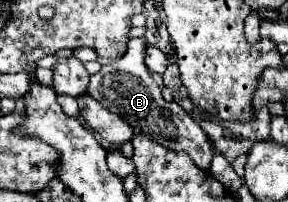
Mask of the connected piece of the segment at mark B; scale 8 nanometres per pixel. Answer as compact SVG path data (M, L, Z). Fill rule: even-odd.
M131 38L127 44L127 52L123 56L119 56L113 62L103 64L101 70L91 76L87 94L91 94L97 102L101 102L107 110L119 114L127 124L133 126L135 132L143 132L151 140L155 140L161 146L167 146L171 150L175 148L175 150L187 152L201 170L207 170L209 162L213 158L213 150L207 142L205 132L185 110L181 110L179 104L167 102L161 96L161 88L157 86L155 80L145 82L145 78L151 78L151 72L147 70L145 60L143 60L145 48L147 48L147 44L143 38Z

